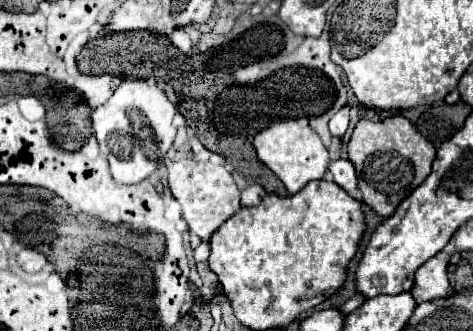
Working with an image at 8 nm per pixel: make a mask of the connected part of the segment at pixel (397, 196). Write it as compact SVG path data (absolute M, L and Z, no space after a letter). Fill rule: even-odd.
M402 115L382 121L360 119L348 141L348 159L356 167L362 201L380 217L390 217L400 201L428 177L434 157L434 145Z

